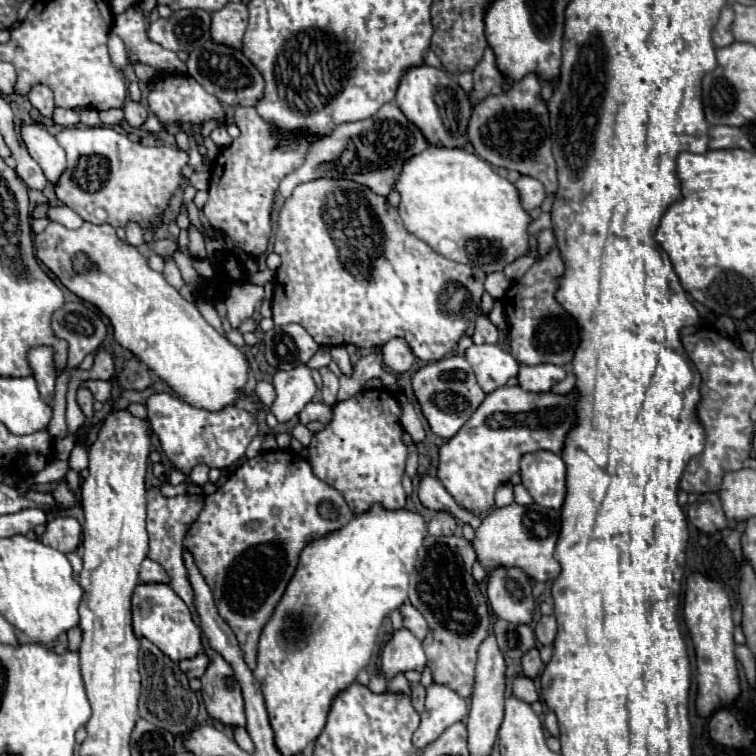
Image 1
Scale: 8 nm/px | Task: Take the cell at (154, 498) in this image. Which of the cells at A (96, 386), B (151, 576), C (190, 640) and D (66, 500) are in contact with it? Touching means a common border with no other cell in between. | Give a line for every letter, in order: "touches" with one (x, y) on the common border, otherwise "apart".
A: apart
B: touches (162, 567)
C: touches (182, 600)
D: apart

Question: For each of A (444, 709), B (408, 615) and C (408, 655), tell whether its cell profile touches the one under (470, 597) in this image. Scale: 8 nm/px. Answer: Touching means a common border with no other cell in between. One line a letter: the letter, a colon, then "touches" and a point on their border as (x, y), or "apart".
A: touches (452, 689)
B: touches (421, 614)
C: touches (425, 654)

